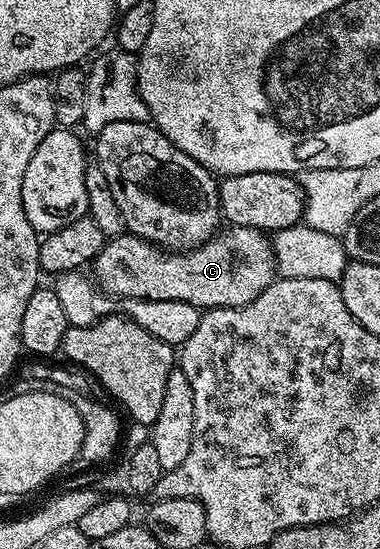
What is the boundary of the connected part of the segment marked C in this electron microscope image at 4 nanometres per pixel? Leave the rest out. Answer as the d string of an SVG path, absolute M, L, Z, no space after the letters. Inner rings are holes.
M235 226L218 230L203 245L180 253L122 233L106 241L91 264L93 282L114 300L187 301L199 309L247 305L273 284L277 274L270 236L250 227Z

